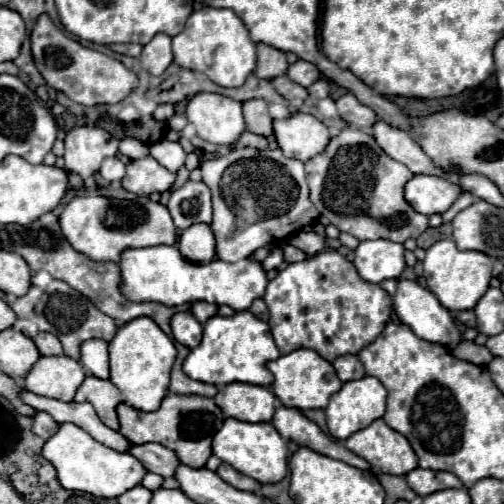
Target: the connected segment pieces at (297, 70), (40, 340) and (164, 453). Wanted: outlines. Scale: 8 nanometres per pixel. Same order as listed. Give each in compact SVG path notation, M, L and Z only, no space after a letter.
M297 60L295 64L289 66L287 76L289 76L293 82L297 82L297 84L301 84L301 86L307 88L307 86L311 86L315 80L321 78L321 72L319 72L319 68L317 68L315 64Z
M39 332L33 342L37 344L41 356L57 356L57 354L63 354L63 346L59 342L59 338L55 338L53 334L47 334L47 332Z
M141 444L141 446L131 446L129 450L141 464L155 474L161 474L163 478L175 476L175 466L179 466L179 458L173 450L165 448L163 444Z

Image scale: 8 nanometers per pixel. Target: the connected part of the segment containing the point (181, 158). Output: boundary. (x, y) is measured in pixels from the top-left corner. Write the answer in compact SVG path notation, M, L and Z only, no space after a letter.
M161 140L151 146L151 156L171 172L177 172L185 164L185 150L179 142Z

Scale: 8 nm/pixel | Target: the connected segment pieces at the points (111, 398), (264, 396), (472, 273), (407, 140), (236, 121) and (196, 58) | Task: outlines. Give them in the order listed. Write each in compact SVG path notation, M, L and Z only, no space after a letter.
M87 376L75 394L75 402L93 404L101 422L113 430L119 430L119 420L117 420L115 408L117 408L117 404L123 402L123 396L119 394L119 390L113 382L101 380L95 376Z
M231 382L219 388L215 396L215 404L229 418L237 418L243 422L271 422L277 400L273 392L265 386Z
M439 240L435 242L423 260L423 276L427 280L427 288L439 298L439 302L451 310L471 310L479 298L487 292L489 280L491 280L493 260L483 252L461 252L457 250L453 240Z
M377 120L373 124L373 138L393 160L405 164L413 174L445 176L445 172L435 168L433 162L423 154L421 146L409 136L407 130L395 128L383 120Z
M195 94L185 116L195 126L197 136L213 144L233 144L245 132L241 104L221 94Z
M203 6L195 10L185 24L185 30L173 38L173 56L181 68L201 70L219 86L241 86L255 70L255 42L249 38L241 18L227 8Z

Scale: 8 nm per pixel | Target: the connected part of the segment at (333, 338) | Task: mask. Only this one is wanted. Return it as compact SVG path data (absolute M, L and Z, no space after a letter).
M323 250L303 262L289 264L267 284L263 300L269 308L271 334L281 354L309 348L327 362L343 354L357 354L371 344L389 322L393 310L393 298L379 284L365 282L337 250Z

